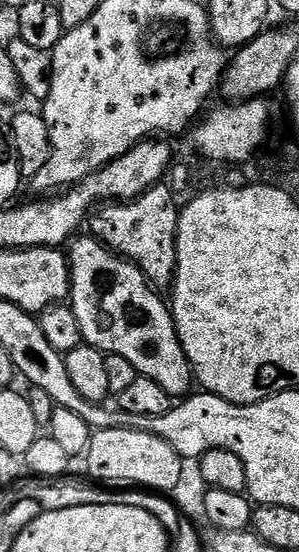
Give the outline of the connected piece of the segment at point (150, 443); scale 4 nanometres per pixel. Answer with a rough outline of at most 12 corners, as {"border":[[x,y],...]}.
{"border":[[95,432],[92,481],[159,494],[183,480],[184,457],[151,432]]}

